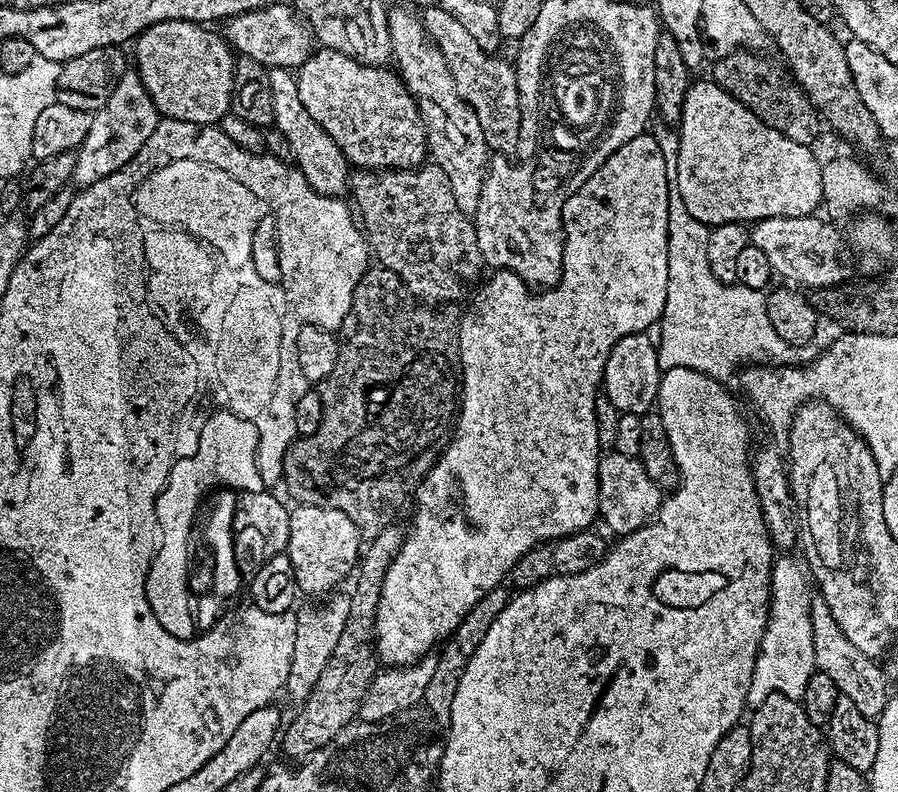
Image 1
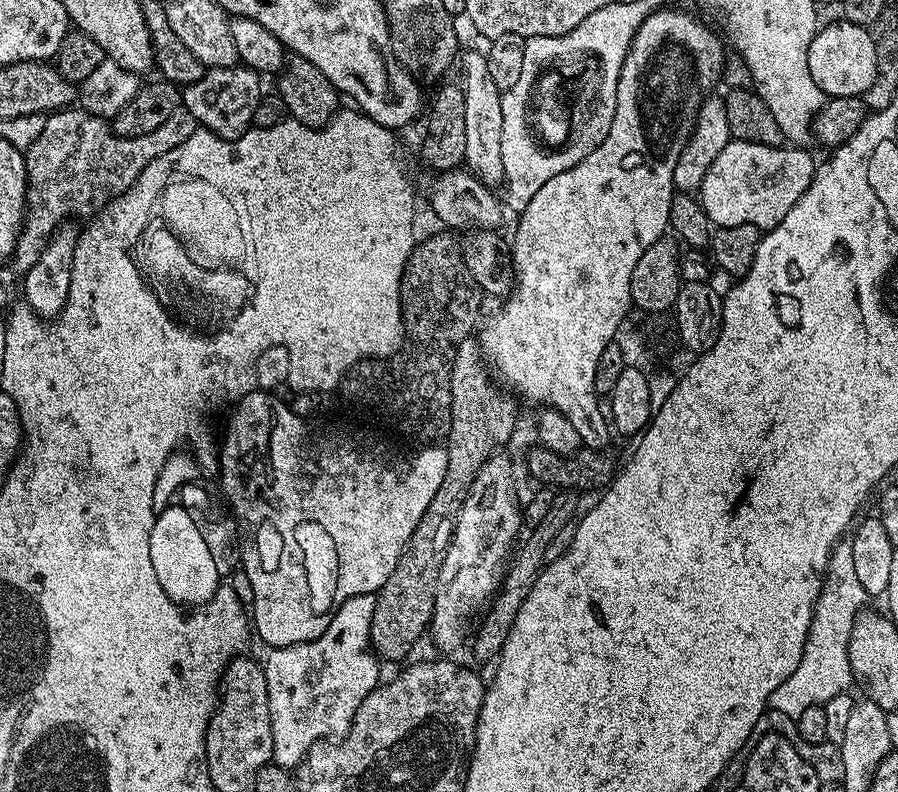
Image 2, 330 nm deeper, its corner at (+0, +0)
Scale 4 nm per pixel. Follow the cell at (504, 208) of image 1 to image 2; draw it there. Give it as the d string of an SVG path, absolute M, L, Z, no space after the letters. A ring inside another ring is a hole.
M483 51L468 52L464 56L464 105L466 106L466 154L467 167L483 184L499 185L504 178L502 162L502 134L506 123L506 110L502 106L502 94L490 78L488 58Z

